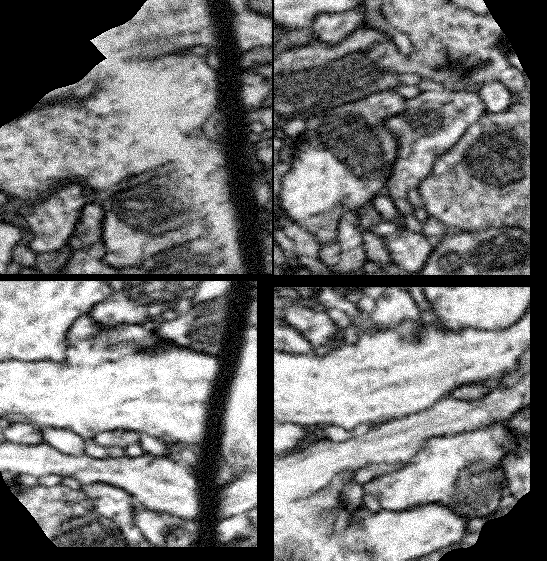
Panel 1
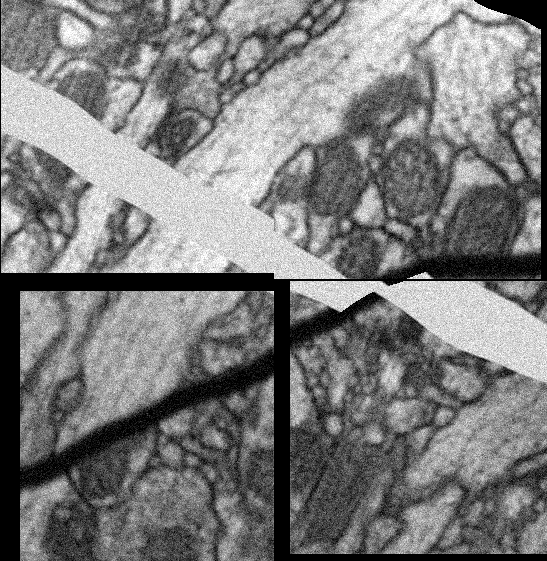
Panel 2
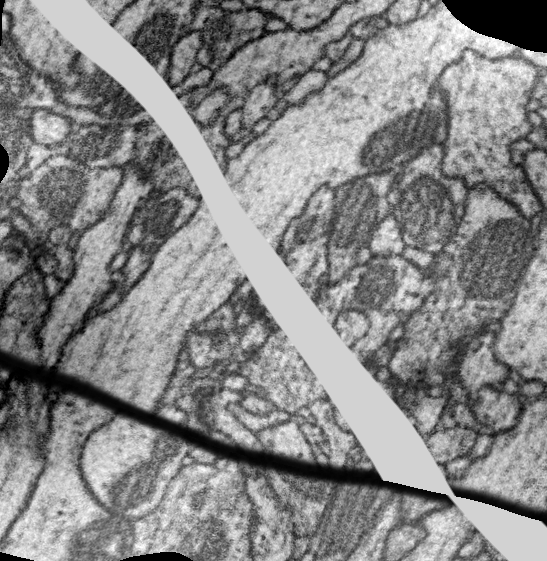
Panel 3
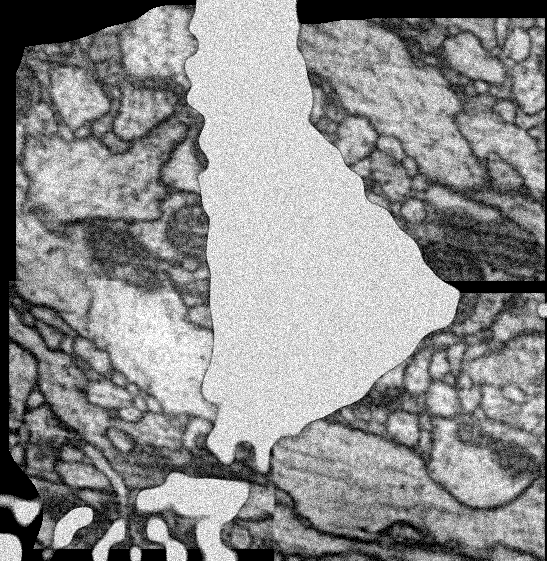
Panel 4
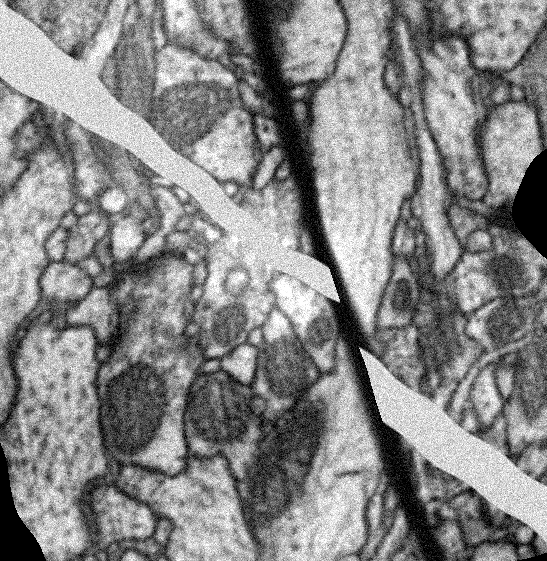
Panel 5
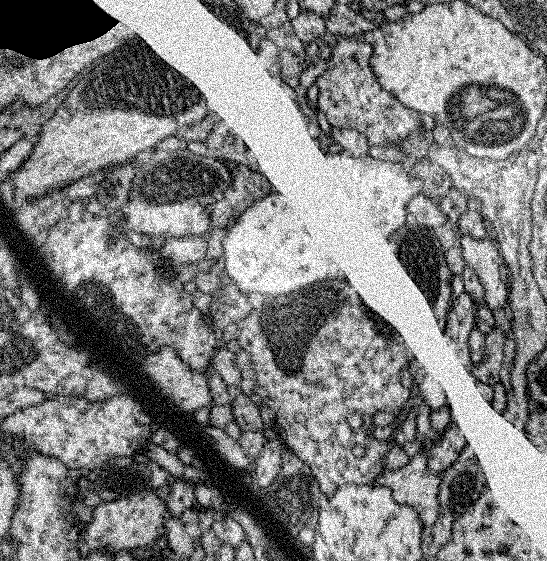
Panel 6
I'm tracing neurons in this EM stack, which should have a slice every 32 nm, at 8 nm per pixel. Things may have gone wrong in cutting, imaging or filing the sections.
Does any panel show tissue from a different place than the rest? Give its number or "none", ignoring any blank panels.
6

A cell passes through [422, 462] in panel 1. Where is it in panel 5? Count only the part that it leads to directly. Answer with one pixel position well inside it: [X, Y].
[455, 96]

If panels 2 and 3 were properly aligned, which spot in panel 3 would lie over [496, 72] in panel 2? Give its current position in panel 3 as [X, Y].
[506, 104]

